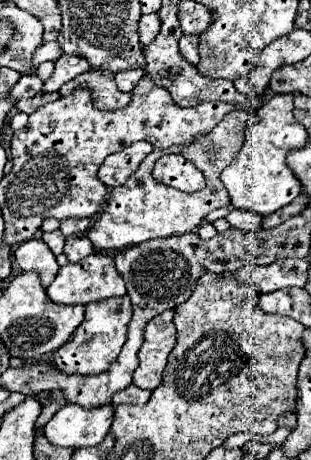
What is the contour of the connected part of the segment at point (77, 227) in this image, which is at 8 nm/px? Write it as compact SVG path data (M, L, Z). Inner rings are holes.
M75 218L61 220L61 232L63 232L63 236L85 232L87 228L89 228L89 220L75 220Z

